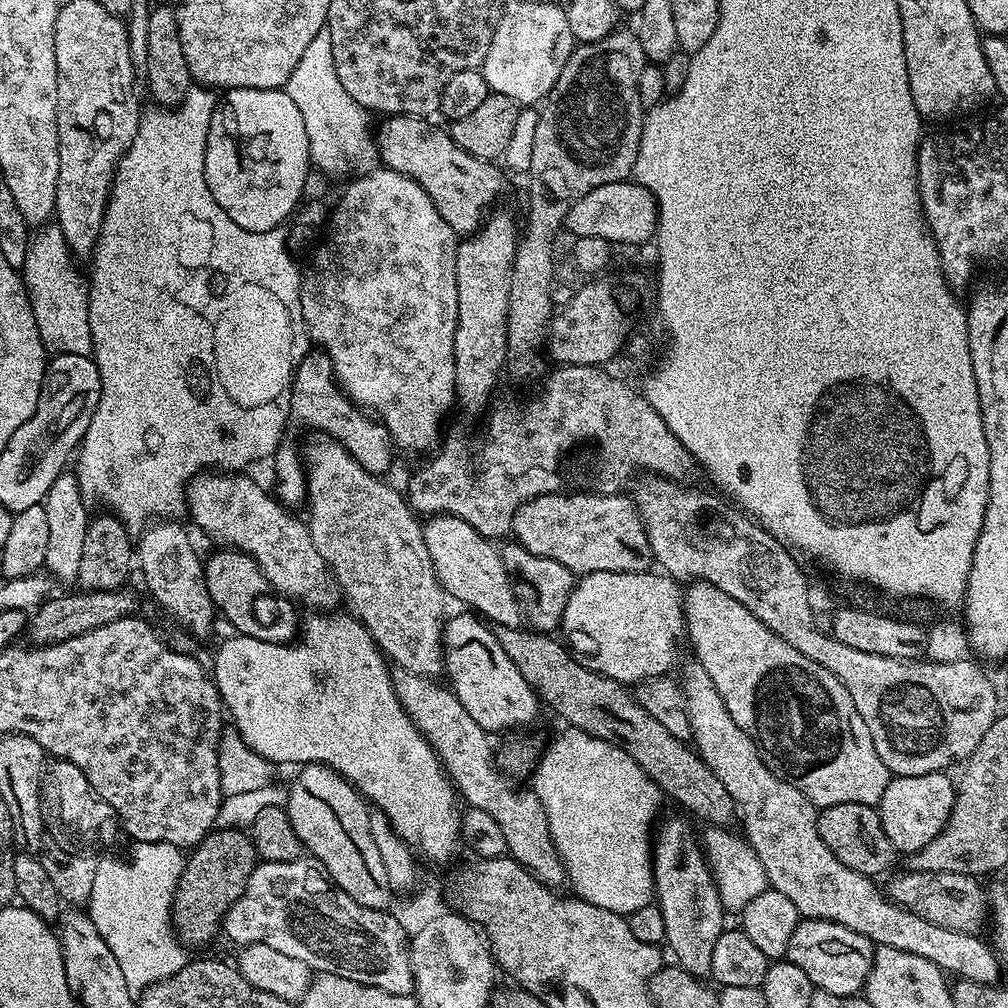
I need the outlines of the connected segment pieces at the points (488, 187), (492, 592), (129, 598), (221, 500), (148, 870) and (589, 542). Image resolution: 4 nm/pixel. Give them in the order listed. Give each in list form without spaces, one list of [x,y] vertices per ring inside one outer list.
[[[384,116],[381,121],[374,132],[376,148],[380,152],[380,164],[418,182],[418,186],[422,186],[422,190],[430,194],[430,202],[434,202],[438,214],[446,218],[446,222],[456,233],[475,232],[489,215],[488,207],[495,202],[496,196],[504,192],[504,172],[499,168],[501,165],[490,160],[474,158],[474,154],[456,145],[447,127],[439,128],[438,125],[431,124],[433,122],[431,119],[423,116]]]
[[[433,515],[423,521],[423,530],[426,547],[429,550],[430,561],[436,571],[436,576],[449,597],[461,600],[461,605],[467,606],[473,613],[479,614],[485,621],[493,625],[501,624],[508,627],[521,627],[522,613],[520,601],[516,599],[516,589],[512,583],[506,566],[500,557],[500,548],[489,537],[484,536],[470,522],[466,522],[457,516]]]
[[[131,586],[105,592],[72,590],[69,596],[49,595],[48,599],[35,609],[26,620],[26,636],[33,645],[57,644],[70,638],[78,638],[90,630],[98,630],[102,626],[110,626],[110,622],[118,622],[127,616],[136,616],[140,600]]]
[[[201,474],[196,476],[186,488],[186,512],[187,515],[192,515],[193,522],[196,523],[210,539],[217,540],[217,542],[220,543],[217,545],[223,546],[224,548],[235,548],[236,551],[249,556],[249,558],[260,567],[262,574],[270,582],[270,586],[275,592],[279,592],[282,596],[287,596],[289,600],[295,602],[297,605],[303,606],[303,604],[305,604],[308,610],[336,610],[341,607],[342,593],[339,582],[336,580],[336,576],[330,566],[327,565],[326,559],[322,558],[321,554],[318,554],[318,549],[314,546],[311,530],[308,528],[307,523],[305,523],[301,517],[299,520],[298,517],[291,516],[291,514],[288,513],[291,511],[289,511],[285,505],[281,504],[269,489],[267,492],[258,481],[251,480],[248,474]]]
[[[135,841],[131,846],[133,848],[130,858],[126,860],[101,859],[97,863],[88,913],[98,927],[98,932],[113,951],[114,958],[118,959],[122,974],[132,976],[132,980],[140,980],[140,976],[148,980],[148,972],[144,972],[144,964],[148,964],[148,952],[172,952],[172,948],[176,948],[176,952],[181,952],[185,948],[176,935],[172,917],[177,884],[181,880],[186,858],[183,851],[172,843]]]
[[[549,490],[545,496],[527,500],[514,514],[511,535],[515,543],[530,554],[562,562],[573,574],[649,571],[648,535],[635,503],[624,494],[597,492]]]

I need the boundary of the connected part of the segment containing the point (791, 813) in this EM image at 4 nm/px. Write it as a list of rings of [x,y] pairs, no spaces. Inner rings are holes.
[[[695,658],[689,660],[678,680],[684,689],[684,709],[690,718],[691,743],[694,745],[696,755],[703,758],[706,766],[714,770],[714,774],[718,774],[718,782],[722,782],[730,798],[734,798],[739,823],[741,825],[744,823],[743,835],[753,848],[754,854],[761,860],[761,865],[765,867],[765,876],[770,887],[778,890],[778,894],[786,894],[786,898],[794,902],[803,919],[829,920],[841,924],[862,934],[867,940],[871,940],[873,945],[902,950],[906,954],[918,954],[920,958],[926,958],[937,964],[945,973],[953,972],[953,977],[969,980],[975,984],[999,985],[1001,957],[987,939],[979,940],[981,937],[971,932],[955,932],[946,930],[946,926],[934,926],[934,922],[926,922],[926,918],[905,908],[899,908],[881,889],[881,893],[876,889],[877,881],[873,877],[858,874],[858,870],[850,870],[850,866],[834,858],[830,846],[826,846],[826,842],[822,842],[822,834],[818,834],[816,805],[811,804],[806,794],[802,794],[802,790],[790,786],[790,782],[778,778],[778,774],[769,770],[766,762],[762,762],[758,746],[754,746],[750,734],[746,734],[742,726],[738,726],[734,718],[730,718],[730,710],[726,710],[722,694],[714,690],[710,674],[706,674],[699,660]]]

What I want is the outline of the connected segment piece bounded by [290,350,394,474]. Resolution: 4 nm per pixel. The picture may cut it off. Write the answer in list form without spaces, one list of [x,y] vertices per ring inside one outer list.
[[[309,350],[302,358],[292,383],[290,416],[302,427],[313,428],[313,433],[336,440],[368,472],[387,474],[386,472],[391,470],[392,452],[394,453],[392,435],[388,433],[381,420],[352,403],[344,389],[336,383],[334,366],[327,352]]]

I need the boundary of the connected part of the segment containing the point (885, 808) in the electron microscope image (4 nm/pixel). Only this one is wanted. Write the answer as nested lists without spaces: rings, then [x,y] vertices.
[[[942,771],[917,776],[892,776],[889,779],[886,790],[882,790],[878,811],[882,830],[886,830],[886,838],[890,838],[897,853],[915,854],[926,846],[926,842],[934,842],[946,826],[956,797],[953,777],[948,775],[947,771]]]

